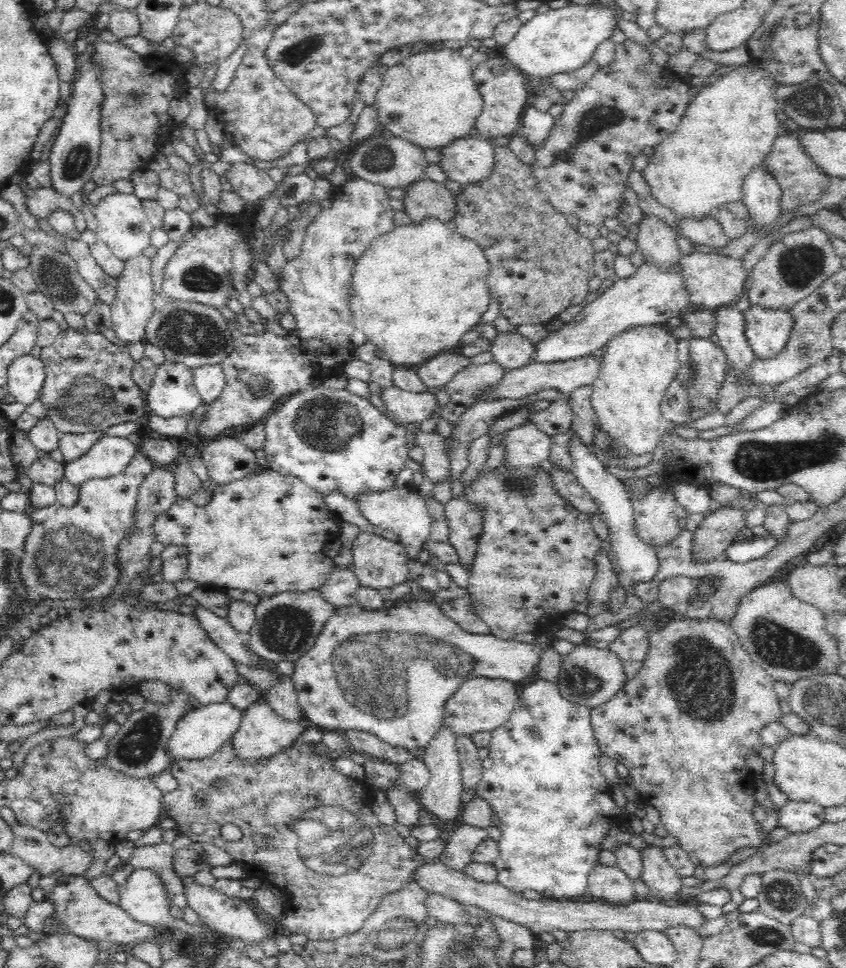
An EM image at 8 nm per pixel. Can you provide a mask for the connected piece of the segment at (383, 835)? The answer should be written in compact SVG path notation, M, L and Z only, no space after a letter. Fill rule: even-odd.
M232 738L219 748L211 757L200 760L175 759L169 766L172 776L176 778L178 788L174 792L163 794L163 809L166 810L168 818L174 819L177 829L190 837L192 843L209 843L218 848L222 848L233 859L233 863L241 866L252 877L257 877L267 885L279 888L288 898L288 904L284 904L281 922L284 928L288 928L290 933L298 935L306 935L309 940L337 940L340 936L351 935L364 927L366 919L374 912L374 909L380 904L382 898L388 894L398 892L403 885L409 884L415 880L415 873L419 867L426 864L425 859L417 852L415 848L404 842L404 838L398 832L386 825L381 824L373 812L373 800L375 799L374 791L371 790L370 784L365 780L354 779L338 772L334 766L334 757L318 756L315 753L315 743L292 744L279 753L268 758L260 758L258 760L242 760L237 758L233 751L231 743ZM223 779L227 781L227 785L221 789L214 788L212 782ZM204 791L208 798L206 802L201 802L197 798L197 793ZM228 823L234 823L240 828L243 836L237 842L228 842L222 838L220 830ZM192 824L202 824L204 826L203 834L194 834L192 832ZM254 834L264 835L268 839L266 846L256 846L254 842Z

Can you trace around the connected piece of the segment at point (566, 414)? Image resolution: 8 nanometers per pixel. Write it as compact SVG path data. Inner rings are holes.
M566 395L551 401L546 409L532 414L530 422L550 436L570 430L573 414L568 400L570 397Z

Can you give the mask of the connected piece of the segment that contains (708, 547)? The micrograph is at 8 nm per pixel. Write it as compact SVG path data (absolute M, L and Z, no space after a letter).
M726 505L716 509L702 520L692 540L692 560L710 562L724 556L734 536L746 526L747 512L742 507Z

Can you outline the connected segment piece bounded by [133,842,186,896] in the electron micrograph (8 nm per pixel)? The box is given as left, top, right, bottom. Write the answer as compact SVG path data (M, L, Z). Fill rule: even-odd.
M164 842L156 846L142 846L134 850L133 864L136 868L156 872L170 895L185 895L186 887L182 886L183 880L176 876L173 868L173 855L176 852L174 846Z

